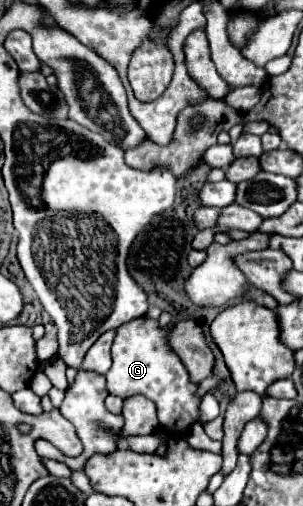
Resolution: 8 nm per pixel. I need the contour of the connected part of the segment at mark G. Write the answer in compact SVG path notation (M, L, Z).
M146 316L136 318L134 322L126 322L126 326L118 328L118 334L114 338L112 346L112 368L106 374L108 380L108 392L120 398L130 396L146 396L156 404L158 424L162 430L166 430L168 436L180 436L190 430L190 426L196 422L198 406L202 402L200 396L196 396L198 384L190 380L188 370L184 368L178 354L172 350L168 336L174 328L174 322L160 328L158 320L150 320Z

